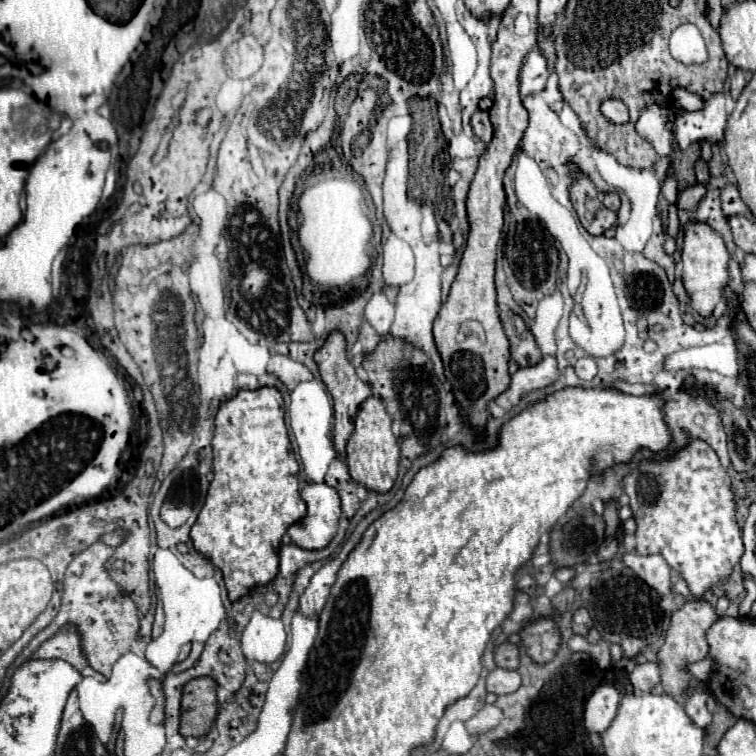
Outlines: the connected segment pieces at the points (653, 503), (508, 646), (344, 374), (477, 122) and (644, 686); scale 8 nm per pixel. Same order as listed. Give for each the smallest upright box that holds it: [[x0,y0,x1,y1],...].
[[623,439,743,597],[495,641,519,669],[315,331,371,455],[471,111,493,145],[629,663,661,693]]

